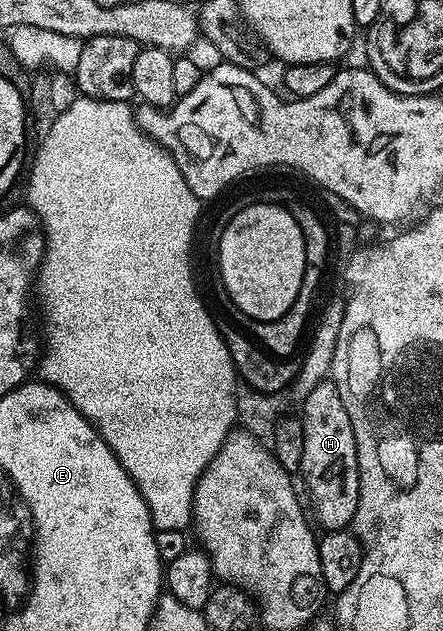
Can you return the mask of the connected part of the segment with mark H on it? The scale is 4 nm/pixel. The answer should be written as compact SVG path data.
M330 379L318 381L302 400L305 451L301 455L298 472L303 473L307 493L311 496L310 512L313 517L315 512L324 530L347 529L355 520L359 498L359 468L349 411L345 411L345 403L341 403L341 395Z

